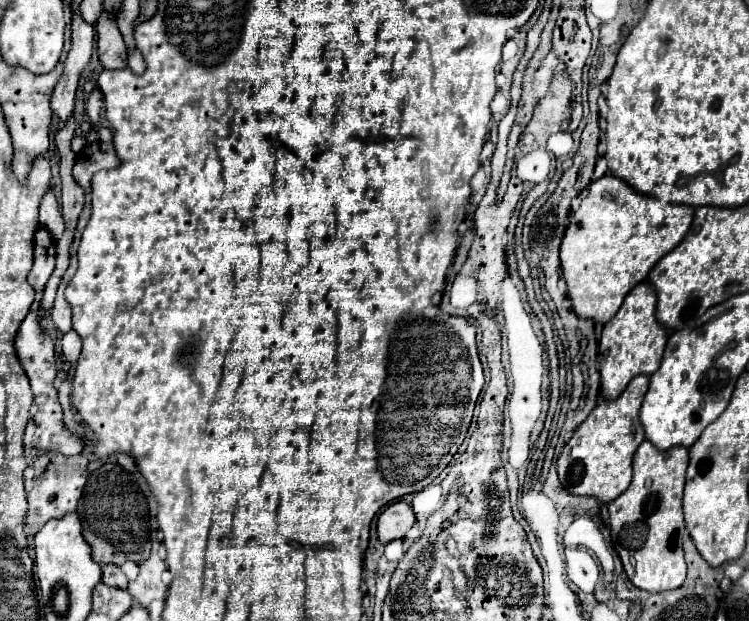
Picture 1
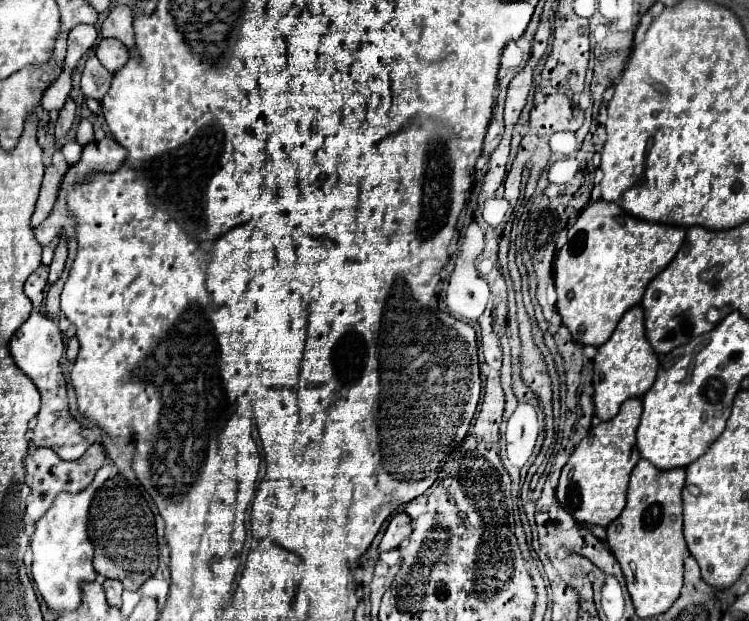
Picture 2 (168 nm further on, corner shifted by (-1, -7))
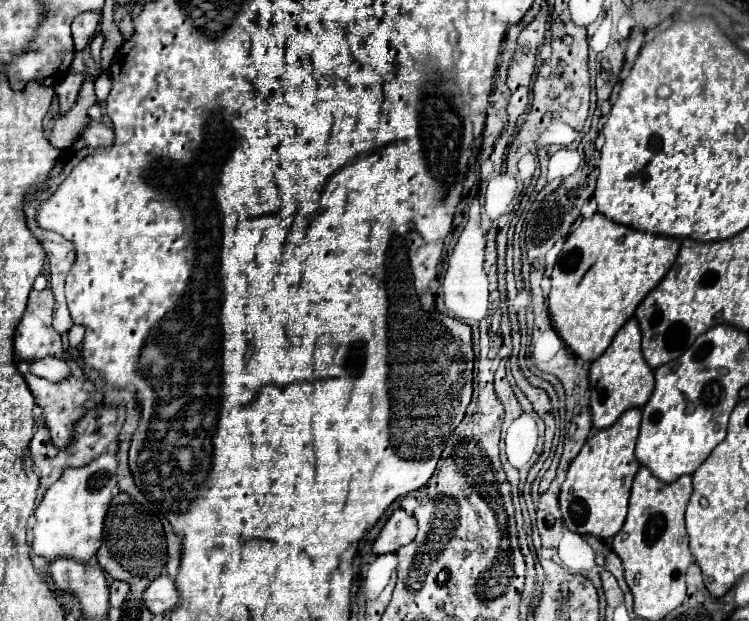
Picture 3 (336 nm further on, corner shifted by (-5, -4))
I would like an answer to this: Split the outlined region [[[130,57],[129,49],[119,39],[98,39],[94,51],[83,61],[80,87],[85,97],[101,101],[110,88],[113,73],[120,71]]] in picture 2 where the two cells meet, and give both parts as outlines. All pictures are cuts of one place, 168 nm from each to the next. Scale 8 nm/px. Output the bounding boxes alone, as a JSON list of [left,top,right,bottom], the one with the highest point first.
[[93,38,131,74],[80,52,113,101]]

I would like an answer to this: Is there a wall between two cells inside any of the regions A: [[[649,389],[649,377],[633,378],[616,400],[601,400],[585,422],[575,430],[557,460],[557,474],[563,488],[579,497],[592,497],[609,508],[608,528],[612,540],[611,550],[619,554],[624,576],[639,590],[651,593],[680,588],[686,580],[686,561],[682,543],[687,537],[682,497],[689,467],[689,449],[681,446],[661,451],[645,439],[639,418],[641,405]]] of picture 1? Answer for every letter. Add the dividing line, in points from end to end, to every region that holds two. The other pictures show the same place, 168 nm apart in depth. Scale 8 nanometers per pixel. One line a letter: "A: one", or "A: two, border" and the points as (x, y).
A: two, border (645, 439), (636, 448), (632, 456), (630, 483), (607, 504)

